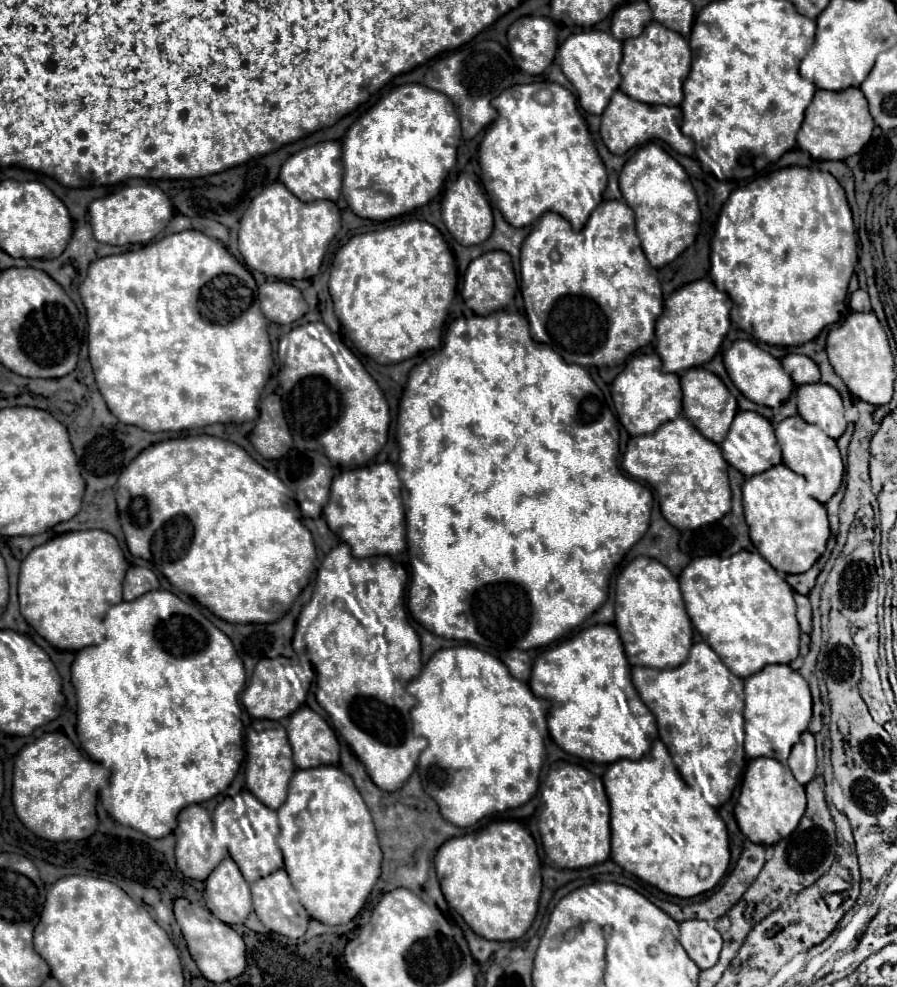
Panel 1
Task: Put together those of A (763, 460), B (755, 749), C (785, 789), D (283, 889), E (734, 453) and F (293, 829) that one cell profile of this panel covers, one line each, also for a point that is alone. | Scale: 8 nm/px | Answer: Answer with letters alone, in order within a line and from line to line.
A E
B
C
D
F

